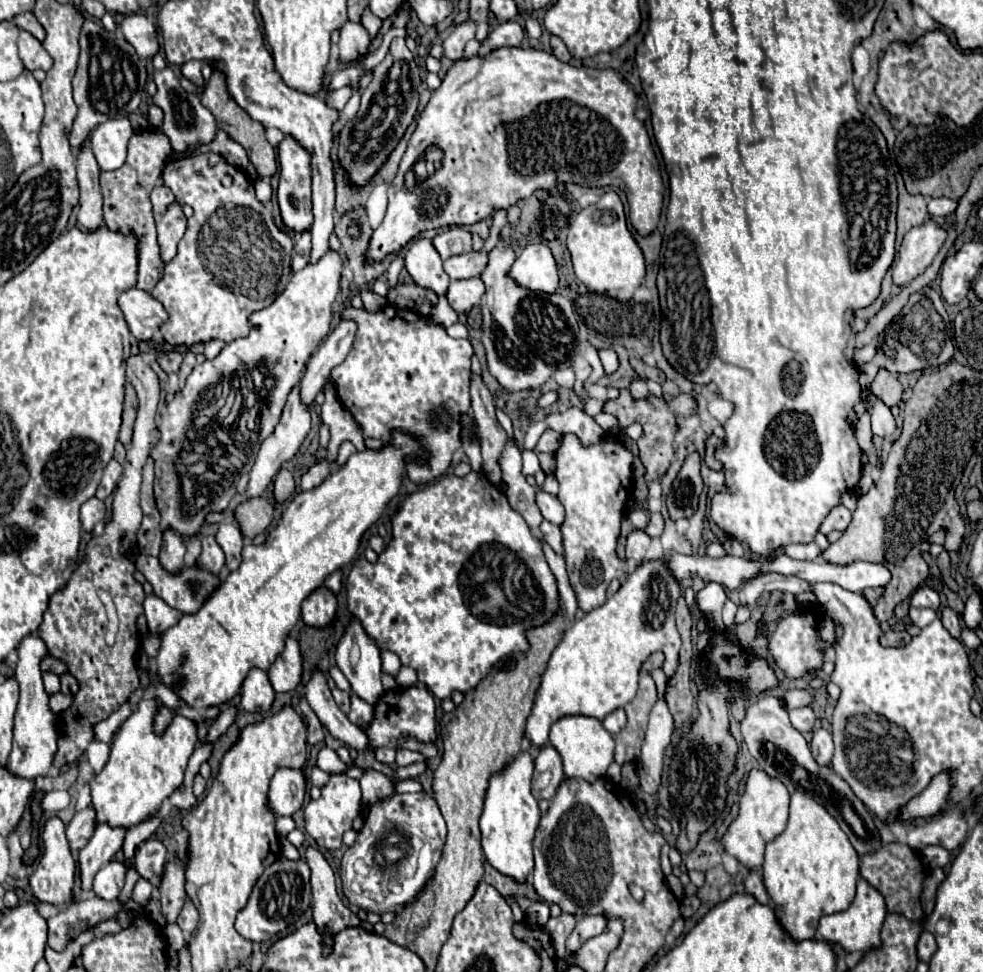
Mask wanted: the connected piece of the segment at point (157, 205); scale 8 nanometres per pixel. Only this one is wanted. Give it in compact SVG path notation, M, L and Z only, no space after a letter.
M163 183L155 185L155 189L151 191L153 211L155 211L155 213L163 213L163 209L167 209L167 205L171 205L171 201L175 201L175 195L171 193L171 189L165 187Z

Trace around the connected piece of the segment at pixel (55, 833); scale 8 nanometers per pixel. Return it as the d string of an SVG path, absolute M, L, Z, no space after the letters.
M51 817L45 821L43 825L43 833L41 833L41 839L43 839L43 853L41 853L41 861L39 861L39 867L37 871L31 875L29 879L29 885L31 885L31 891L33 895L39 899L39 901L47 901L51 905L63 905L65 901L71 899L71 889L73 889L73 883L75 883L75 861L71 857L71 849L67 849L67 839L65 839L65 823L59 819L59 817Z

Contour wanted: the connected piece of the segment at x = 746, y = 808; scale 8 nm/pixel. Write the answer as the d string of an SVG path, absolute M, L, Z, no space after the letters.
M753 769L747 775L745 793L739 801L739 815L729 825L727 833L721 839L721 845L741 865L745 865L751 871L759 871L763 865L765 845L783 833L787 825L787 815L789 815L789 791L785 789L785 785L767 777L767 773L763 773L761 769Z

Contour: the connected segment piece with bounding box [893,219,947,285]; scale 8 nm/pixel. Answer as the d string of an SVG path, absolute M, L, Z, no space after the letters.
M925 221L923 225L911 229L901 243L899 259L893 265L893 283L895 285L907 285L917 275L921 275L939 249L943 247L947 239L947 229L939 227L935 221Z

